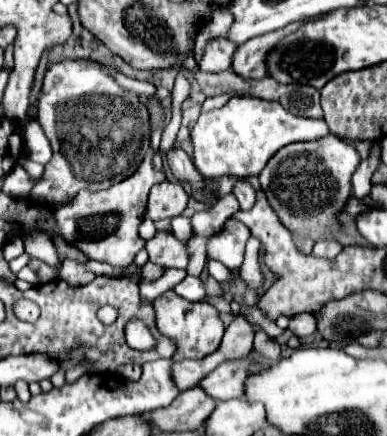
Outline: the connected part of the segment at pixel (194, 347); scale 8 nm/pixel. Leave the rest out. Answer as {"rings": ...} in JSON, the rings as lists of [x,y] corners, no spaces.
{"rings":[[[165,291],[161,297],[153,301],[155,307],[155,323],[161,335],[169,337],[175,345],[175,361],[183,359],[203,359],[217,351],[223,339],[223,321],[219,319],[217,309],[211,303],[189,303],[183,297],[177,297],[173,291]]]}

